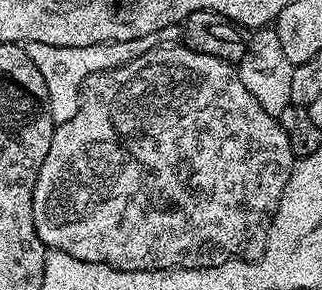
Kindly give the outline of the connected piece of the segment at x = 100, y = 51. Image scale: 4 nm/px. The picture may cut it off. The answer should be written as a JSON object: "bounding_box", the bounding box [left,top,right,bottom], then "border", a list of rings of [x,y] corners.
{"bounding_box":[23,25,181,125],"border":[[[171,25],[170,27],[162,27],[162,31],[158,31],[154,35],[142,35],[138,39],[130,39],[129,41],[98,43],[94,47],[54,47],[50,43],[29,41],[23,48],[26,55],[30,55],[34,67],[38,67],[38,71],[42,71],[42,79],[46,79],[48,110],[53,122],[56,125],[61,125],[74,119],[80,106],[80,95],[84,88],[84,81],[90,74],[122,67],[126,63],[146,55],[151,49],[175,46],[181,37],[181,26]]]}

